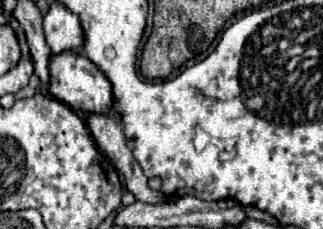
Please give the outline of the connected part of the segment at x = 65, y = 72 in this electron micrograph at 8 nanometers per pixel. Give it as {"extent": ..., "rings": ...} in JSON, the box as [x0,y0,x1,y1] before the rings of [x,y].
{"extent":[50,52,114,114],"rings":[[[64,52],[52,56],[50,60],[50,94],[68,104],[72,110],[82,110],[86,114],[114,114],[114,94],[110,80],[92,64],[86,56],[78,52]]]}

